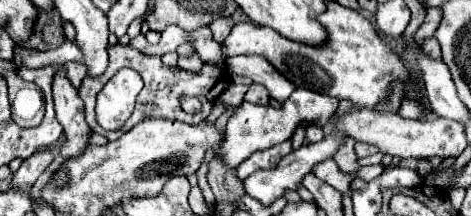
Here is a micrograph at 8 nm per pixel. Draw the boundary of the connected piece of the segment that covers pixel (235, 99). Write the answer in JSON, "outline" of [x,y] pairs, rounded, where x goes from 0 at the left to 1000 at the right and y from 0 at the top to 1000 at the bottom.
{"outline":[[[488,394],[469,431],[465,454],[482,491],[501,495],[516,472],[524,417],[527,398],[522,394]]]}

